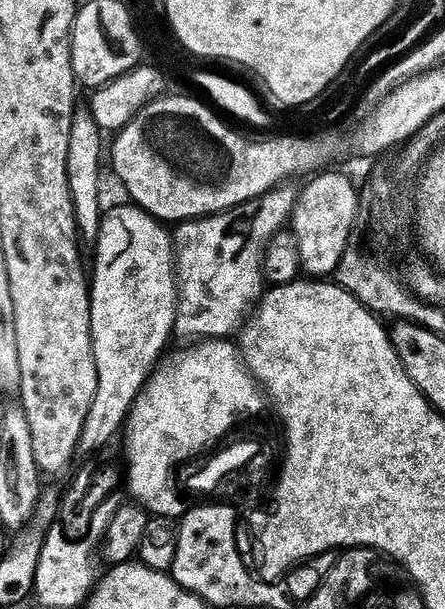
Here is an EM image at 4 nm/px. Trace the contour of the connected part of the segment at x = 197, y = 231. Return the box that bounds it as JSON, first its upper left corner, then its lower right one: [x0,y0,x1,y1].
[173,186,297,342]

